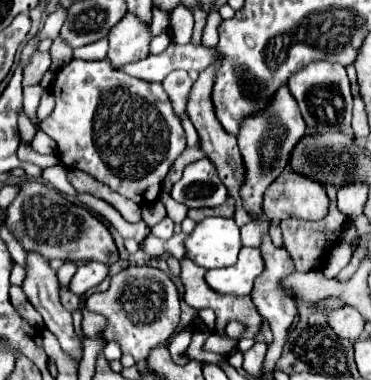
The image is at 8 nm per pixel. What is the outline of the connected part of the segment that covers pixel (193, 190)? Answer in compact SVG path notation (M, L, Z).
M204 158L184 168L184 174L174 184L170 196L188 208L216 208L226 202L228 192L218 178L214 164Z

